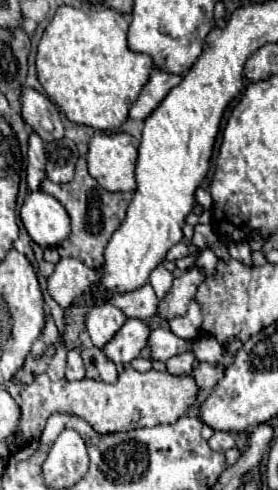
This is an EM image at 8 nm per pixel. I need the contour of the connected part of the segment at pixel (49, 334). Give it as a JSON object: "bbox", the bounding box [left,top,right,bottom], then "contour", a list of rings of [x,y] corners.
{"bbox":[44,308,60,346],"contour":[[[46,308],[46,328],[44,328],[44,342],[46,342],[46,346],[54,344],[58,340],[58,336],[60,336],[60,332],[58,332],[52,316],[50,316],[50,310]]]}

